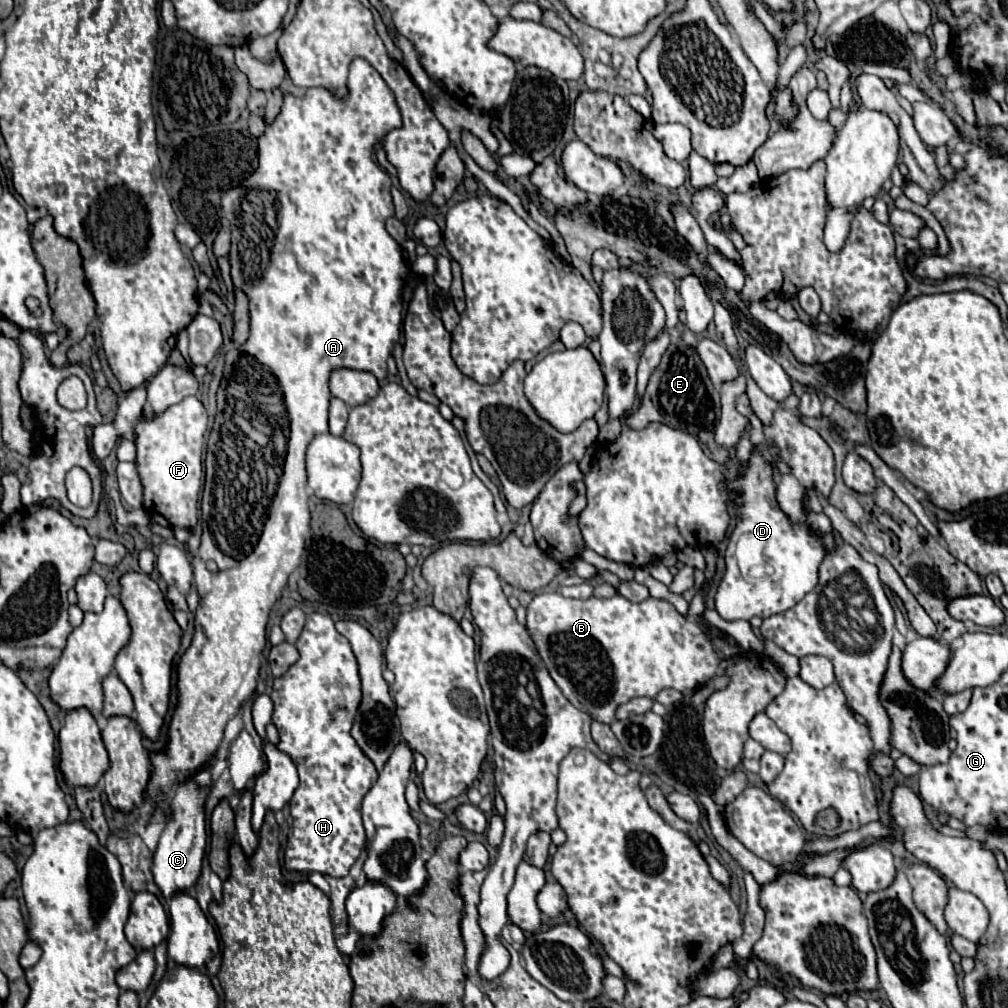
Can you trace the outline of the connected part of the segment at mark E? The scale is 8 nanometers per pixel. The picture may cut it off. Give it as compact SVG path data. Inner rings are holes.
M671 342L661 358L661 364L649 378L643 404L635 414L627 418L627 422L631 424L631 428L645 428L651 422L663 422L671 428L683 430L699 440L701 448L707 452L709 458L717 462L727 462L731 458L731 452L721 446L715 446L713 442L715 426L719 424L719 414L721 414L719 390L713 386L707 368L703 366L703 360L699 358L699 354L695 354L695 348L689 344Z

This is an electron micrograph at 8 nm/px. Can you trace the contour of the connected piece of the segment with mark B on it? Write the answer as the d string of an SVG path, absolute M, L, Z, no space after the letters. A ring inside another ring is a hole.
M543 592L537 594L527 606L527 630L551 678L561 688L565 698L575 708L587 712L593 720L605 724L615 722L615 708L629 698L655 698L663 688L691 694L707 680L717 676L719 670L719 658L701 628L693 620L683 618L675 606L665 600L647 598L633 604L619 594L613 598L591 596L587 600L575 600L565 598L559 592Z

